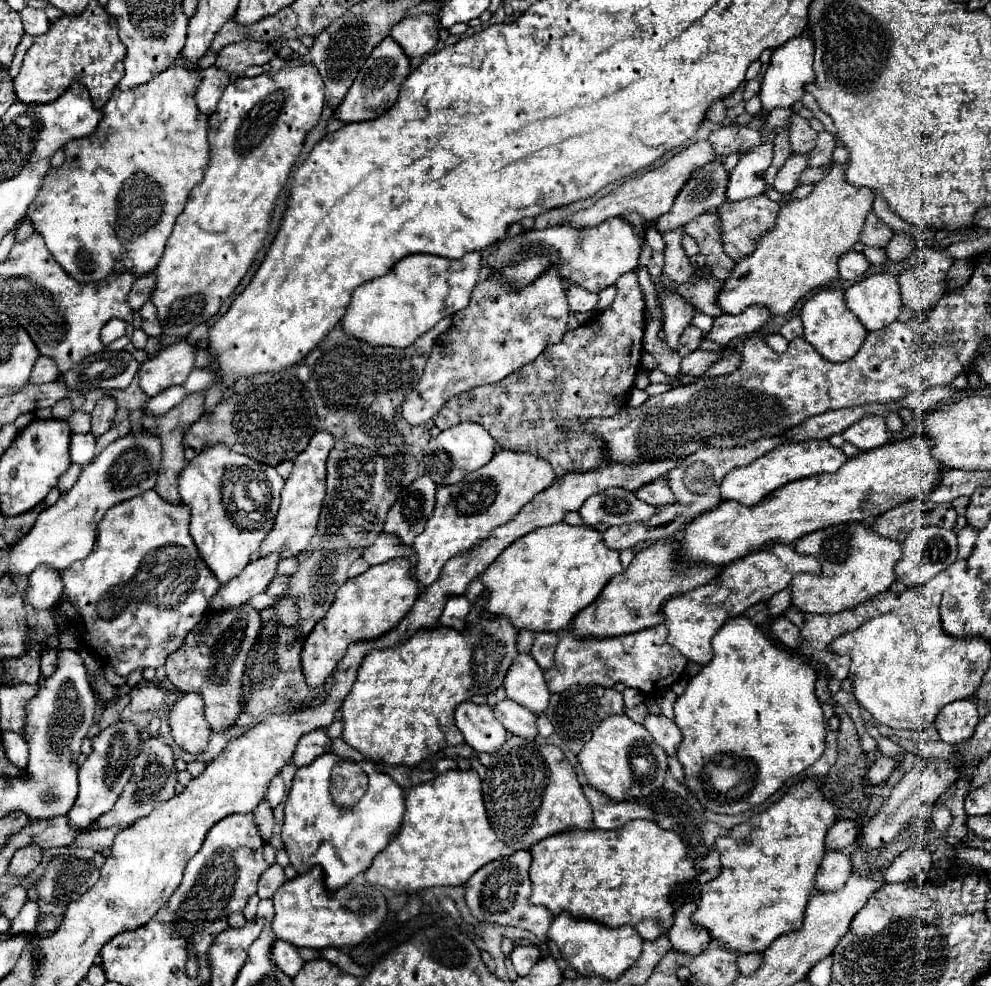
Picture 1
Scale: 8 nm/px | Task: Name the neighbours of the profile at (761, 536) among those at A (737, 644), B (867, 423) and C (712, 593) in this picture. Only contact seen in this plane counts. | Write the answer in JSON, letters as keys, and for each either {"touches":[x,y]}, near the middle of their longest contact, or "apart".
{"A":"apart","B":{"touches":[875,447]},"C":{"touches":[765,547]}}

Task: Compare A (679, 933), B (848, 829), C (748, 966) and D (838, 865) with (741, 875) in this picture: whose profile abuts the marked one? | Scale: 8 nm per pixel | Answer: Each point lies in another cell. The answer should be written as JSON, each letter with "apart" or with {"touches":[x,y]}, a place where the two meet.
{"A":{"touches":[698,924]},"B":{"touches":[826,834]},"C":{"touches":[751,953]},"D":{"touches":[816,871]}}

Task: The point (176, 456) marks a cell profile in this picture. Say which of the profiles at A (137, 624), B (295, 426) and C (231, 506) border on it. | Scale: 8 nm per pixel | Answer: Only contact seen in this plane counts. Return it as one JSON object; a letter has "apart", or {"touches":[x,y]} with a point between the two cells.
{"A":{"touches":[164,499]},"B":{"touches":[185,434]},"C":{"touches":[177,483]}}

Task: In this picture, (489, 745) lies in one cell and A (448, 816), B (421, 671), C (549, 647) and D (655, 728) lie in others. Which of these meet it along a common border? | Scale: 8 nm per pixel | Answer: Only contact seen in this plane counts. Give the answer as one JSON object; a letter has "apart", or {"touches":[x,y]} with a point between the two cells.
{"A":"apart","B":{"touches":[454,720]},"C":"apart","D":"apart"}

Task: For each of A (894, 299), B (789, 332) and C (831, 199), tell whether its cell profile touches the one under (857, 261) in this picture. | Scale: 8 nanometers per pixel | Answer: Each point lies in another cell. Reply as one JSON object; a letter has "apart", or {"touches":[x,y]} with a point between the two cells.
{"A":{"touches":[862,278]},"B":"apart","C":{"touches":[838,260]}}

